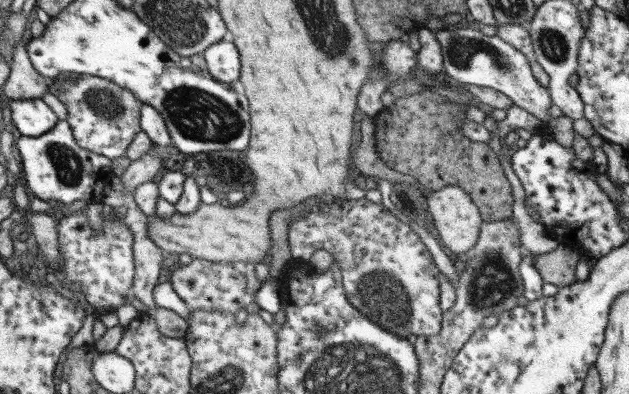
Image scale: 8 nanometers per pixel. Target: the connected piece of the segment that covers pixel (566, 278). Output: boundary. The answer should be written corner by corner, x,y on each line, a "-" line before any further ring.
561,243
549,252
534,254
533,268
536,268
541,280
556,287
567,286
575,282
574,268
580,254

